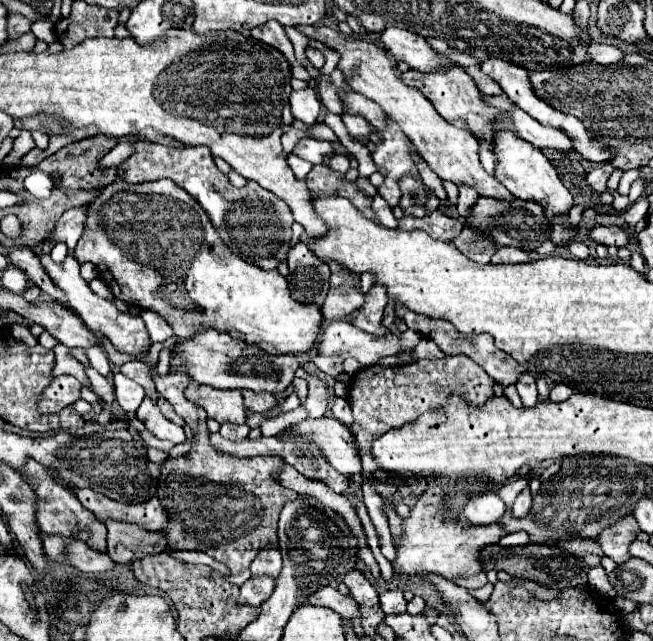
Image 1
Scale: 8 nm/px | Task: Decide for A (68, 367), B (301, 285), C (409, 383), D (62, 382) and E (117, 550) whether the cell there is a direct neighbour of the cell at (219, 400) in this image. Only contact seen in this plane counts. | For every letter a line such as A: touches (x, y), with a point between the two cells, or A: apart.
A: apart
B: apart
C: apart
D: apart
E: apart

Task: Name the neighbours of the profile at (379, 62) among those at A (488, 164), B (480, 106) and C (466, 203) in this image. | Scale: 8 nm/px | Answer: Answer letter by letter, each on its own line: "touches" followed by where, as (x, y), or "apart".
A: touches (480, 160)
B: touches (435, 108)
C: touches (471, 187)

